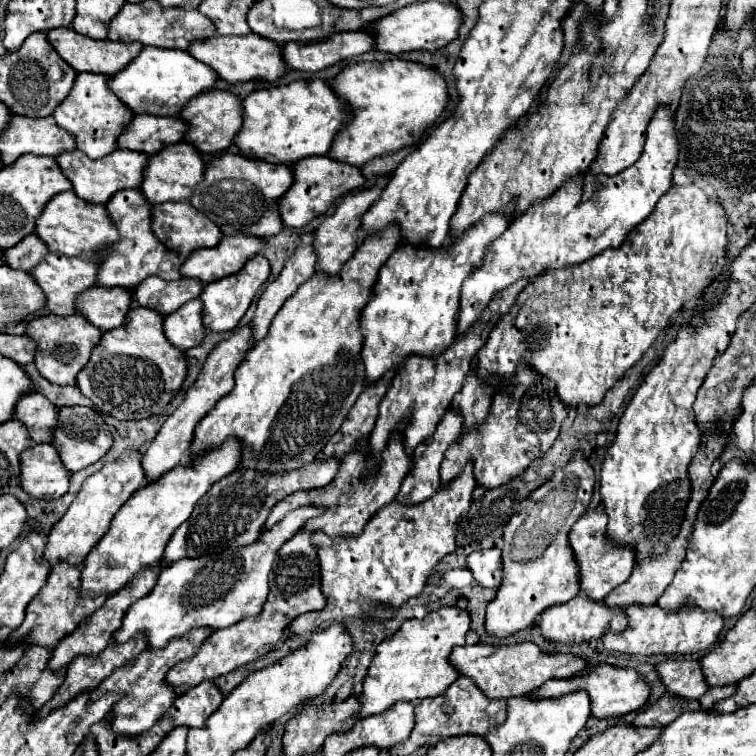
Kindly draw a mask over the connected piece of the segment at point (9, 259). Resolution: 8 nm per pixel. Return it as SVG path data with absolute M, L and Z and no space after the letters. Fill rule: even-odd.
M29 234L29 236L25 236L25 240L15 244L13 248L3 250L3 264L7 264L9 268L15 268L15 270L29 272L35 264L39 264L39 260L45 254L47 254L45 244L35 234Z

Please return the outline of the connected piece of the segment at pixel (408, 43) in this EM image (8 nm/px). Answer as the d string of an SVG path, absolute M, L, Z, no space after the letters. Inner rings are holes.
M415 2L389 16L383 16L379 22L373 22L373 28L363 28L365 32L377 32L377 50L379 52L411 52L411 50L439 50L457 38L461 26L461 12L455 4L437 4L437 2Z

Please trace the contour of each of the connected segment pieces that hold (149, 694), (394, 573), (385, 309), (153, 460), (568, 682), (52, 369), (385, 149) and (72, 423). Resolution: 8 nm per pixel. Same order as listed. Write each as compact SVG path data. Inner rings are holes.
M193 628L193 632L189 632L189 636L181 636L181 640L171 640L169 648L161 648L161 652L143 650L135 660L117 668L105 682L101 682L97 686L97 690L93 692L95 700L107 692L117 692L117 688L123 694L123 698L113 706L113 730L115 732L135 736L139 732L149 730L161 718L161 714L163 714L161 704L165 704L165 708L169 708L173 704L173 700L177 698L177 692L173 692L173 688L165 688L167 672L175 664L191 658L209 634L211 634L209 628Z
M467 464L457 480L439 488L425 504L387 504L365 526L361 536L339 536L331 540L325 532L313 534L313 544L319 550L321 588L327 596L327 606L319 612L307 612L293 620L291 634L313 632L323 622L335 622L361 616L373 602L401 606L413 596L419 596L429 574L439 560L455 550L455 528L471 506L471 494L477 482L473 480L473 464Z
M489 214L469 228L453 248L449 248L449 244L437 248L437 252L429 252L429 248L421 248L421 252L417 252L417 248L397 248L389 256L379 272L375 296L361 312L361 324L365 328L361 356L367 382L379 380L391 368L401 368L409 354L437 356L455 340L457 328L453 328L453 324L457 324L461 284L481 264L487 246L501 236L509 224L509 216Z
M247 324L247 326L243 326L241 330L237 330L231 338L219 342L219 344L211 350L211 354L209 354L209 358L207 358L203 370L201 370L201 374L197 376L195 384L187 390L185 400L183 400L181 406L165 420L165 424L163 424L161 430L159 430L159 434L157 434L155 440L149 444L147 452L143 454L143 468L145 468L145 476L147 476L147 478L145 478L145 484L155 482L155 480L157 480L159 476L163 476L167 470L175 468L179 462L185 460L185 454L189 456L189 448L191 448L191 442L193 442L195 426L209 414L209 410L215 406L215 400L221 400L221 396L227 396L227 394L233 390L233 384L235 384L233 374L235 374L237 366L241 364L241 360L245 358L247 350L251 348L251 340L253 340L251 324Z
M599 664L591 670L585 670L585 676L573 676L573 678L565 678L565 680L549 680L545 686L537 688L531 696L533 698L557 698L563 696L567 692L575 692L575 690L587 690L589 698L591 698L591 714L597 718L607 718L607 716L623 716L627 712L635 712L639 710L649 694L651 688L645 682L645 678L633 670L633 668L617 668L611 664Z
M73 314L73 316L39 316L33 318L27 324L25 334L37 342L37 354L35 354L35 366L43 378L47 378L51 384L75 384L75 376L85 368L89 362L91 350L99 344L101 340L101 330L83 320L83 316Z
M399 58L345 66L329 82L329 86L351 108L351 118L335 136L333 148L327 156L357 168L377 156L417 144L425 128L429 128L443 114L449 102L447 84L435 70Z
M63 406L59 408L57 424L53 430L53 448L57 450L63 466L73 474L91 464L95 464L105 452L111 448L113 438L107 432L107 424L103 422L101 414L95 408L85 406Z

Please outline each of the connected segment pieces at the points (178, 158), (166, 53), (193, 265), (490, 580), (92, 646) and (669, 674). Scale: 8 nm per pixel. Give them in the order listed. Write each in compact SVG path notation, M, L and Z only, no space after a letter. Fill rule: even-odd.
M177 142L165 146L161 152L149 156L145 166L145 180L141 184L141 192L149 204L161 204L169 200L189 200L193 194L193 188L203 180L205 164L201 160L201 154L195 150L189 142Z
M143 48L141 56L137 56L137 60L133 60L133 64L125 68L125 72L119 72L117 76L109 78L109 88L135 114L177 116L179 110L193 96L211 90L215 80L217 74L203 62L195 60L189 52L165 50L165 48Z
M223 236L217 248L201 248L201 252L193 252L181 264L181 274L185 278L203 280L209 284L213 280L221 280L221 276L229 276L239 272L245 262L263 250L263 242L255 236Z
M485 548L477 550L467 558L467 566L473 572L473 578L483 588L499 588L503 572L501 572L501 550L499 548Z
M149 568L149 572L141 572L141 576L137 576L137 580L133 580L133 584L129 584L129 588L125 588L125 592L117 592L117 596L109 596L105 600L105 604L93 612L93 616L85 618L69 636L65 636L65 640L61 640L61 644L55 646L53 656L49 660L49 668L53 672L57 672L61 666L69 664L71 660L75 660L81 654L97 654L103 648L109 646L109 636L113 636L113 632L117 632L117 628L121 626L121 616L125 616L125 608L129 608L129 604L133 604L133 600L139 600L141 596L149 594L149 588L153 588L153 584L157 584L157 572L161 572L161 568Z
M665 660L657 666L657 672L669 694L695 700L709 690L699 660Z

